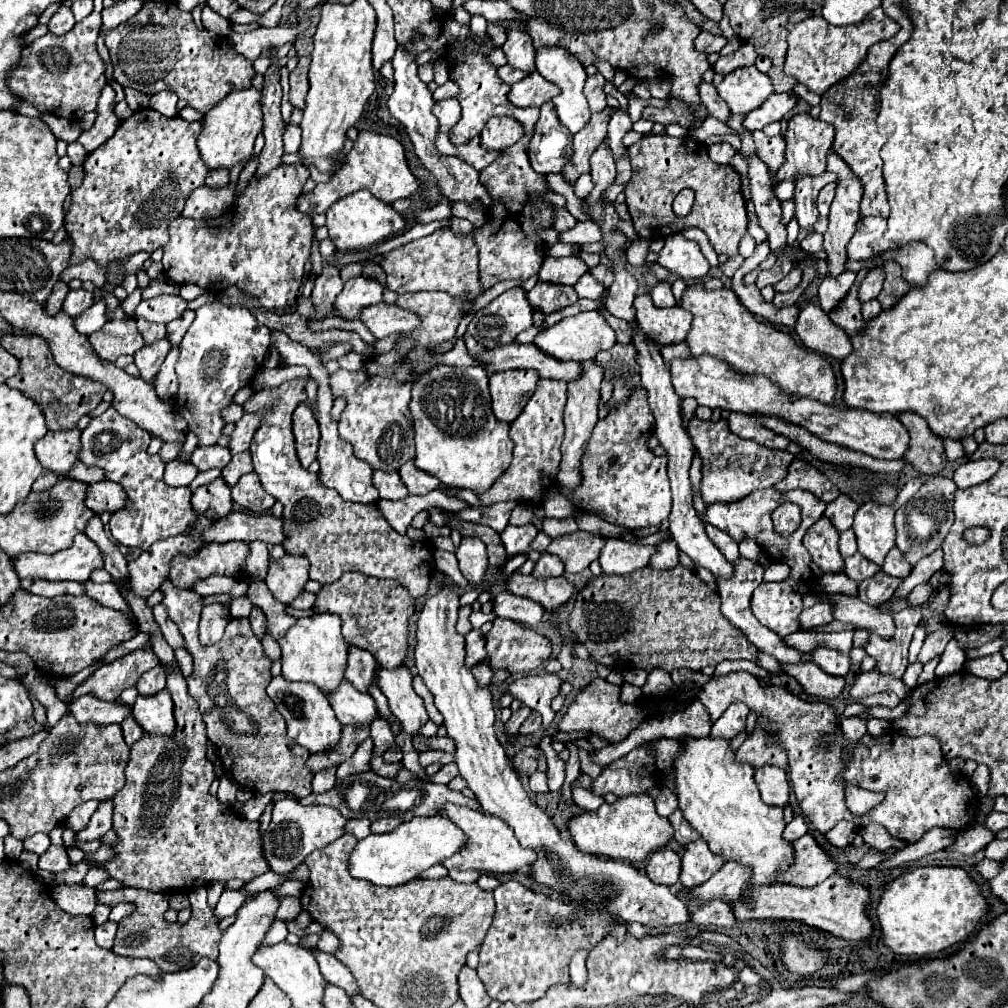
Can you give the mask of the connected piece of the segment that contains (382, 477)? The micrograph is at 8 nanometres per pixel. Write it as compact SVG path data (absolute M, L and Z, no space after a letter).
M374 471L374 487L380 493L380 499L404 499L408 495L406 485L402 485L402 479L398 477L398 471L394 473L382 473L382 471Z

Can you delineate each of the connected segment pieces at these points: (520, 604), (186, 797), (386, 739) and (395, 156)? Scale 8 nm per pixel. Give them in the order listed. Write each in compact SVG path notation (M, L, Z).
M508 591L498 593L492 599L492 605L494 605L494 611L496 611L498 617L514 619L514 621L518 621L526 627L536 627L542 621L542 615L544 615L544 609L536 601L516 597Z
M178 669L168 673L166 689L172 693L174 699L176 731L170 737L144 733L130 747L126 785L112 799L112 829L118 833L118 845L114 847L114 857L110 861L92 861L90 867L102 867L108 877L118 879L122 887L136 887L154 893L190 893L192 889L218 879L242 879L248 883L270 869L260 851L258 823L246 821L230 805L222 805L220 801L216 801L216 797L208 793L208 785L212 785L216 775L212 763L206 759L208 737L206 727L202 725L202 715L198 713L198 703L190 697L186 689L186 679Z
M374 719L370 727L372 727L372 739L374 739L374 751L372 751L374 755L382 755L390 747L394 747L394 735L386 719Z
M360 131L358 139L354 141L352 151L344 157L342 165L330 175L330 181L318 183L312 191L302 193L296 199L296 207L298 207L298 211L302 211L306 215L326 213L334 201L338 201L354 191L360 191L360 189L368 189L376 199L380 199L384 203L392 203L396 199L408 197L418 189L418 179L408 169L408 163L404 157L404 147L400 141L396 141L394 137L380 135L380 133Z

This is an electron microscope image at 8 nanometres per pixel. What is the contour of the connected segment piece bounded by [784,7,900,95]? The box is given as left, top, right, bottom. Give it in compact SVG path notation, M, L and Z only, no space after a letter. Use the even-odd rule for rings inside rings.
M882 7L872 9L872 13L868 13L860 23L846 27L834 27L822 17L808 17L796 25L788 25L788 53L784 73L806 85L810 91L822 95L834 83L846 79L852 71L856 71L856 67L864 61L870 45L894 37L898 29L900 25L884 15Z

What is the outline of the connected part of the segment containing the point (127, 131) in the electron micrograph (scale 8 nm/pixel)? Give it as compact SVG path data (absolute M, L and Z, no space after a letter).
M138 109L132 117L120 123L114 137L88 155L84 161L86 179L70 193L72 203L64 219L64 229L72 243L72 255L68 265L92 259L100 267L108 267L112 261L126 263L138 251L156 251L168 241L168 225L174 221L190 193L204 185L208 173L206 163L200 157L196 139L202 131L202 123L188 123L182 117L164 117L154 109Z

